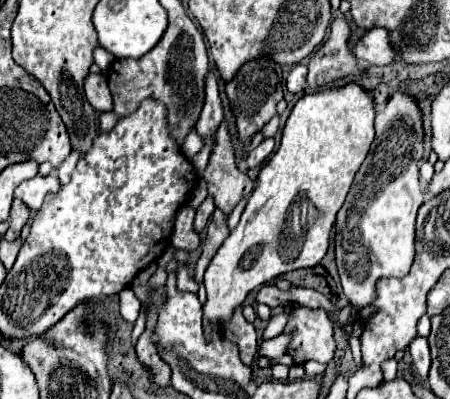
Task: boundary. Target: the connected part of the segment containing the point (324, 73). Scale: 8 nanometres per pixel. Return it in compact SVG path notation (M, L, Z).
M344 18L330 24L330 38L318 46L308 62L308 86L320 90L346 76L364 76L362 68L350 48L350 26Z

